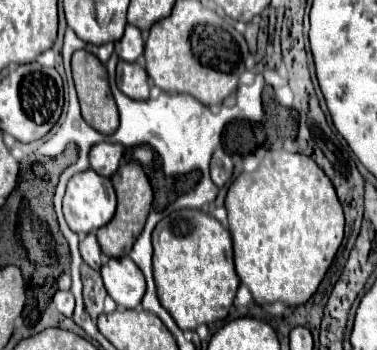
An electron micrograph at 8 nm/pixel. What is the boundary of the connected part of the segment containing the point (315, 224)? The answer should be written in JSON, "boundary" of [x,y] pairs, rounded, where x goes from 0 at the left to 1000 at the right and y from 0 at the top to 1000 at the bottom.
{"boundary":[[[721,429],[690,463],[679,491],[642,491],[599,554],[605,640],[621,691],[626,777],[653,811],[684,869],[748,863],[759,874],[796,874],[844,829],[870,777],[907,686],[912,686],[912,606],[891,543],[870,503],[833,457],[806,440],[769,440]]]}

